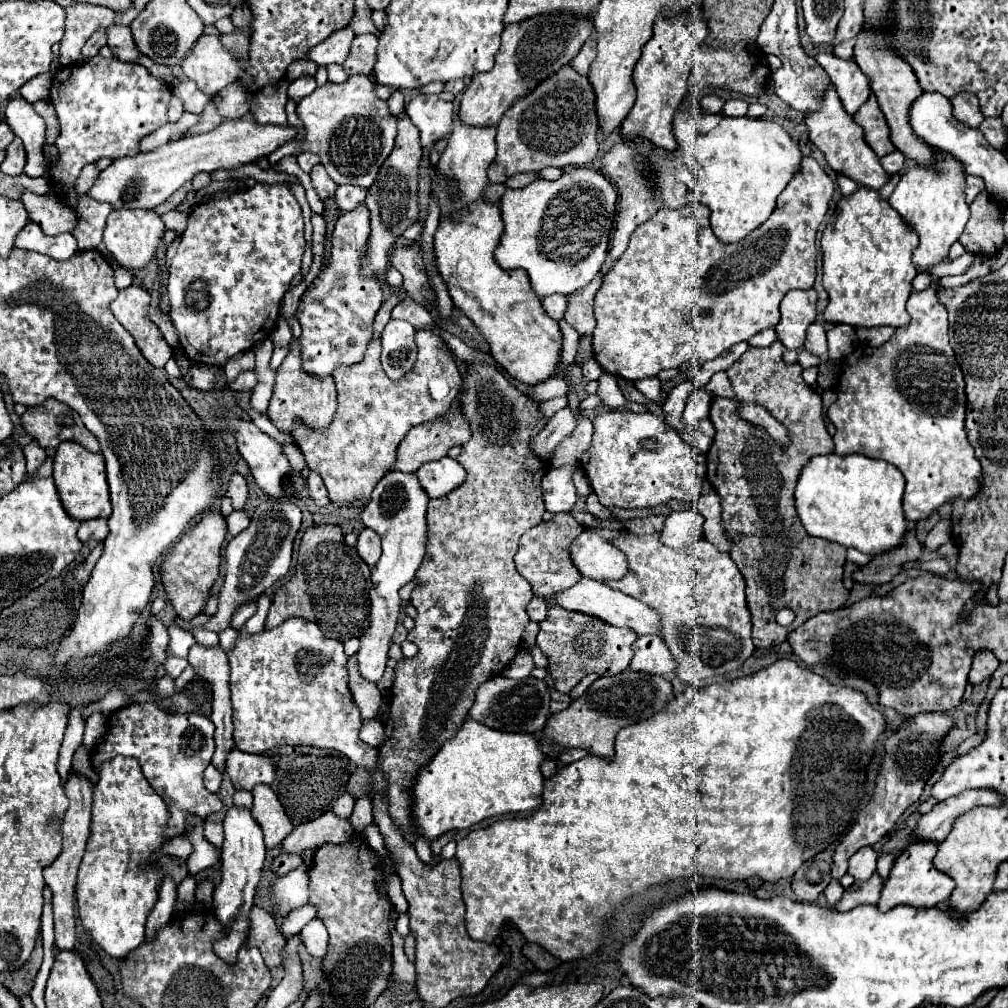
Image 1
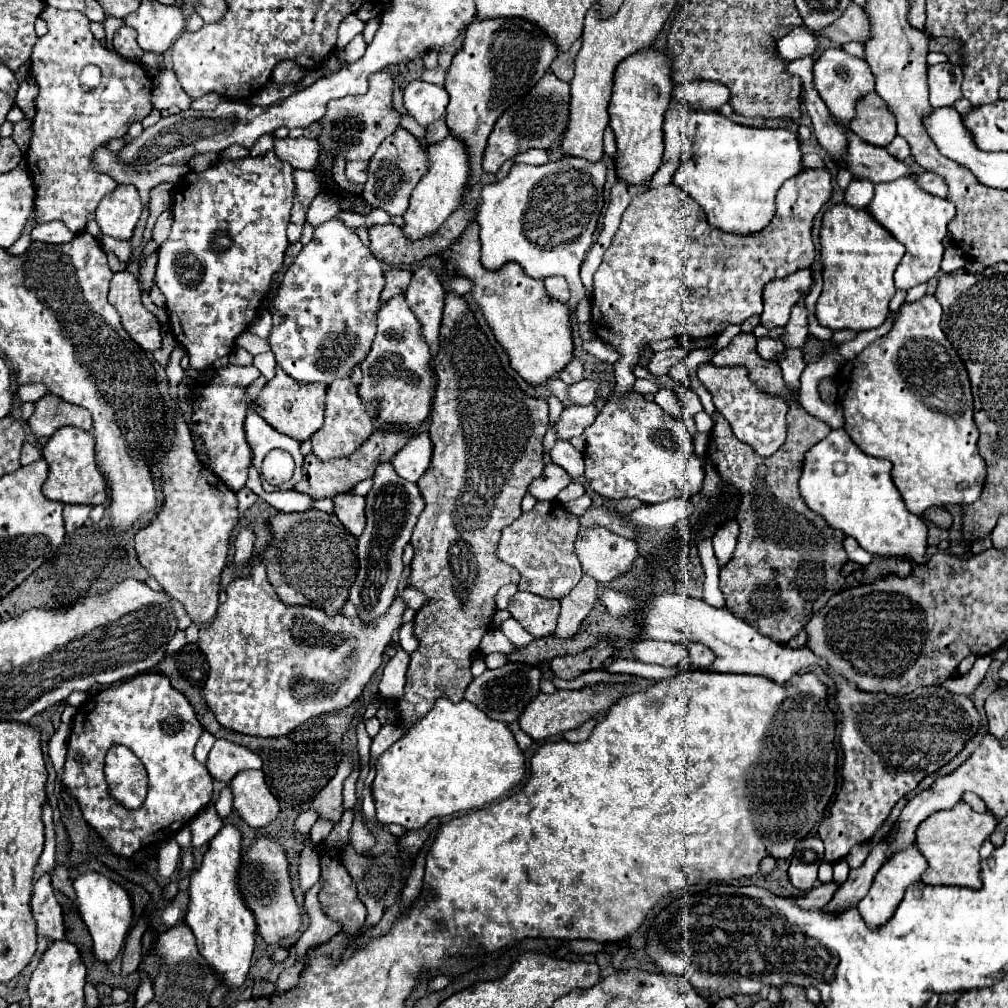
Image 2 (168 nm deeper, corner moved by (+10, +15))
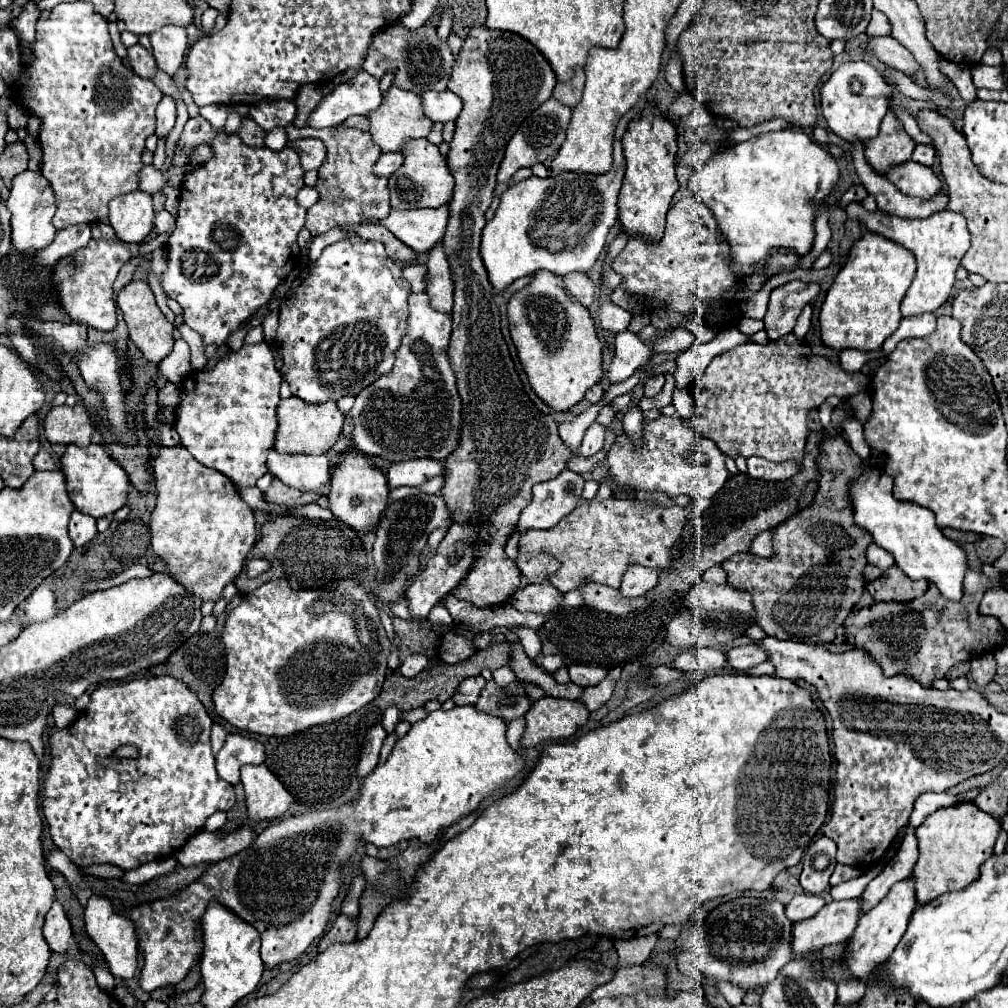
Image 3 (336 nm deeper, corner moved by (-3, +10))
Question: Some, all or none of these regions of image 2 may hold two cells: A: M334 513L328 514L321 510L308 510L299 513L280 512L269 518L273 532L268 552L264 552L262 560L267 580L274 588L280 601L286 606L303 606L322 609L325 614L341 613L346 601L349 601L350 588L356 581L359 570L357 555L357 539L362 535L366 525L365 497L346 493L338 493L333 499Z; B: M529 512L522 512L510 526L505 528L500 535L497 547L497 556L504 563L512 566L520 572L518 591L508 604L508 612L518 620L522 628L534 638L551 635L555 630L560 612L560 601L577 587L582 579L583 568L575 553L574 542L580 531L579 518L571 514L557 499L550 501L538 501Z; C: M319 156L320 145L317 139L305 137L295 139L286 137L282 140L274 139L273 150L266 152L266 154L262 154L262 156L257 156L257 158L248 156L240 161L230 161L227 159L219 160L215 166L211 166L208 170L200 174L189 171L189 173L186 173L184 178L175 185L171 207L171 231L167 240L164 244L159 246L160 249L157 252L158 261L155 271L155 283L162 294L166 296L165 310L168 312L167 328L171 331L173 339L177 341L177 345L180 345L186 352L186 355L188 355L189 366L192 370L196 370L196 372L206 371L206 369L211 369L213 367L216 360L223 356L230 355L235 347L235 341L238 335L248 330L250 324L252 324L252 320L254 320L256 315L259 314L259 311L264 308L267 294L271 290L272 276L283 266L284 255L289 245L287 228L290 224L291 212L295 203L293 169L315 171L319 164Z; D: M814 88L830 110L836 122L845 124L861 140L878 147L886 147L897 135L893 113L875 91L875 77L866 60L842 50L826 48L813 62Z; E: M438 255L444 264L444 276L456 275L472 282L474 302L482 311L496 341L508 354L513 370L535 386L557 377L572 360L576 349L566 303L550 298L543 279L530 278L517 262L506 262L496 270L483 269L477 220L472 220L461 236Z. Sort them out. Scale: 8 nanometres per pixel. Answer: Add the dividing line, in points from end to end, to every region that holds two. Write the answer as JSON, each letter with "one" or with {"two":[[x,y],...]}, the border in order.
{"A":{"two":[[332,514],[344,527],[357,538]]},"B":{"two":[[519,591],[531,591],[534,594],[560,599]]},"C":{"two":[[273,150],[277,157],[289,163],[293,168]]},"D":{"two":[[874,91],[871,90],[864,94],[856,102],[855,113],[847,125]]},"E":"one"}

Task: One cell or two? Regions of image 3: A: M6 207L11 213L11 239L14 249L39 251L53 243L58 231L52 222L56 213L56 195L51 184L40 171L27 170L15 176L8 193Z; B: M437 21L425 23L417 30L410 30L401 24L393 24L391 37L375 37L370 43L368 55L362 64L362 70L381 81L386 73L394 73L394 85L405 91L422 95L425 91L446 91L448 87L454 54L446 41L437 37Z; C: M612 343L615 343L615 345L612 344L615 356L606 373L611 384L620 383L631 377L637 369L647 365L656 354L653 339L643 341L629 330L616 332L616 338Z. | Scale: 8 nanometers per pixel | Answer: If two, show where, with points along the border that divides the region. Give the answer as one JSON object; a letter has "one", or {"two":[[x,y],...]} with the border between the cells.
{"A":"one","B":"one","C":"one"}

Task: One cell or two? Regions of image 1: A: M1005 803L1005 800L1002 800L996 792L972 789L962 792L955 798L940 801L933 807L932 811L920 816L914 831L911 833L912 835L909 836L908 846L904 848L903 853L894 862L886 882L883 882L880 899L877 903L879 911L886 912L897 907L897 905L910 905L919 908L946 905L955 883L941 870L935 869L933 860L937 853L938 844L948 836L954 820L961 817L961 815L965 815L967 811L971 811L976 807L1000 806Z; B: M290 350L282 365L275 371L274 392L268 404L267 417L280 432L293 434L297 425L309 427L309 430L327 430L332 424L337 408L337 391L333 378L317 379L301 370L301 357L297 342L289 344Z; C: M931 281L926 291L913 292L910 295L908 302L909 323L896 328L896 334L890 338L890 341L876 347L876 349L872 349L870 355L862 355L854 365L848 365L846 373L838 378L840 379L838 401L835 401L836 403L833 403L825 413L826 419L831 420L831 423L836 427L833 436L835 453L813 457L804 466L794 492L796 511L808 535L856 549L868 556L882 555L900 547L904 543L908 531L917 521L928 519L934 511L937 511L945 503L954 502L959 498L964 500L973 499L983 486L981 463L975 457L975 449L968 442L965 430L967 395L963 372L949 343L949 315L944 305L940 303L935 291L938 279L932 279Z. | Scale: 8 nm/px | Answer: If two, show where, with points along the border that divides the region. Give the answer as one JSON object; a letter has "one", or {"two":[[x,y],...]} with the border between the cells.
{"A":{"two":[[908,845],[919,841],[934,842],[937,845]]},"B":"one","C":{"two":[[835,453],[858,452],[893,464],[904,477],[902,510],[912,525]]}}

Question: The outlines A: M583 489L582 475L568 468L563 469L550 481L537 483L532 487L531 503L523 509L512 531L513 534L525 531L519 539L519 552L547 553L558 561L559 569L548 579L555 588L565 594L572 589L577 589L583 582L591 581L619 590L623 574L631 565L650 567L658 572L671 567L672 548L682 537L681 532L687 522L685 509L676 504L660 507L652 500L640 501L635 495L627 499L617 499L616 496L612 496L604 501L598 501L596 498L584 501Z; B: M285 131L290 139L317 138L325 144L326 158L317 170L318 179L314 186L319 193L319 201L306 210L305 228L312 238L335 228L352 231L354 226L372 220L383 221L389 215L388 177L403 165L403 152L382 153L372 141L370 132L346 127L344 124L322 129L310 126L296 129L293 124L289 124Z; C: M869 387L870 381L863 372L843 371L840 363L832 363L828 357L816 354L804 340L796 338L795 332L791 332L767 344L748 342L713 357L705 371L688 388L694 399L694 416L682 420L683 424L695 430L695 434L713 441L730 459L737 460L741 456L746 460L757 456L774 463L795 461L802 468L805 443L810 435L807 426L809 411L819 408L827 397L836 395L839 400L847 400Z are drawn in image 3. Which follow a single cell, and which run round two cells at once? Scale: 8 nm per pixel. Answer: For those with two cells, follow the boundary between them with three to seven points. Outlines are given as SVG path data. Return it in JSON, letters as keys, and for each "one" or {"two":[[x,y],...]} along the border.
{"A":{"two":[[582,500],[571,512],[550,528],[530,528],[525,531]]},"B":{"two":[[382,153],[374,163],[373,170],[377,174],[387,177]]},"C":"one"}

